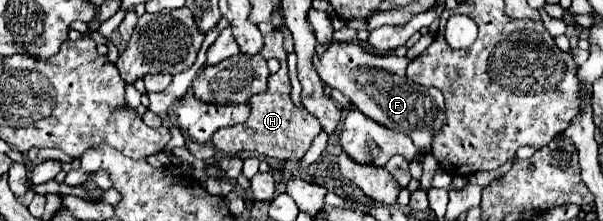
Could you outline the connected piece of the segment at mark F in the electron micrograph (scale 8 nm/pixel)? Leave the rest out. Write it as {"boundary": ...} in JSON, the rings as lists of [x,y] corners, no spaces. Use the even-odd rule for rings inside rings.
{"boundary":[[[331,43],[323,53],[313,57],[313,67],[325,85],[347,95],[353,107],[363,111],[369,119],[411,137],[417,151],[427,155],[431,153],[433,135],[441,129],[443,123],[443,95],[435,87],[427,89],[409,81],[405,75],[407,65],[407,57],[371,55],[355,43]]]}

